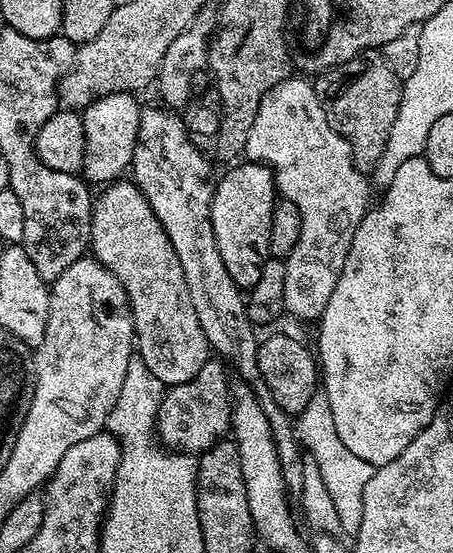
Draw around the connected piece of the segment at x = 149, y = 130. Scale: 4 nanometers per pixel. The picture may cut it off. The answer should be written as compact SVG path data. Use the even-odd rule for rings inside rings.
M145 105L141 108L141 116L139 117L139 133L137 134L137 140L135 141L135 153L133 154L133 162L131 164L132 182L137 184L137 188L139 188L143 193L143 197L147 197L147 201L151 205L155 217L159 217L159 225L163 225L167 237L171 241L171 245L175 245L175 254L179 256L179 265L183 265L183 277L187 277L187 293L191 293L191 305L195 308L196 315L199 316L199 325L203 325L203 333L207 337L210 348L212 348L212 350L216 352L222 360L225 360L231 367L233 365L237 369L238 373L241 374L238 375L240 380L249 384L250 389L255 393L255 397L263 409L263 413L265 413L265 417L267 417L267 421L269 421L287 493L295 497L300 496L303 487L303 451L297 440L294 422L283 409L279 409L279 404L275 402L275 397L271 397L271 389L267 389L267 381L263 381L263 373L259 373L259 365L257 364L257 344L259 342L259 335L256 335L256 333L253 332L256 330L254 323L249 320L249 314L245 308L247 302L246 296L243 294L242 288L237 287L235 281L231 281L231 273L227 273L227 269L223 265L223 257L219 257L219 249L217 248L217 242L215 241L215 229L211 225L211 205L213 204L215 174L213 175L212 169L209 168L208 157L201 152L204 150L202 150L198 144L193 142L188 129L185 128L184 118L182 118L176 110L170 109L164 105L156 106L157 107L148 107L148 105Z

